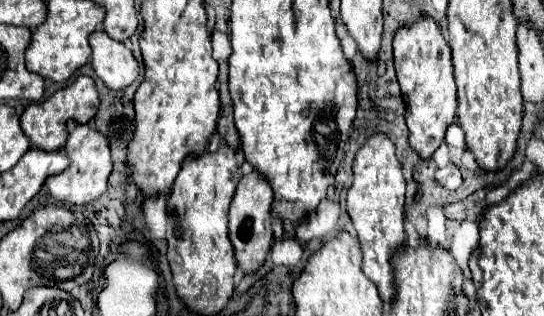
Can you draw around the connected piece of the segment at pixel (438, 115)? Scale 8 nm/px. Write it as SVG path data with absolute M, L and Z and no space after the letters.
M422 17L410 27L404 27L394 37L394 65L402 97L406 103L406 127L410 131L408 143L422 157L430 159L442 145L448 125L456 117L456 83L452 75L450 47L434 19Z

